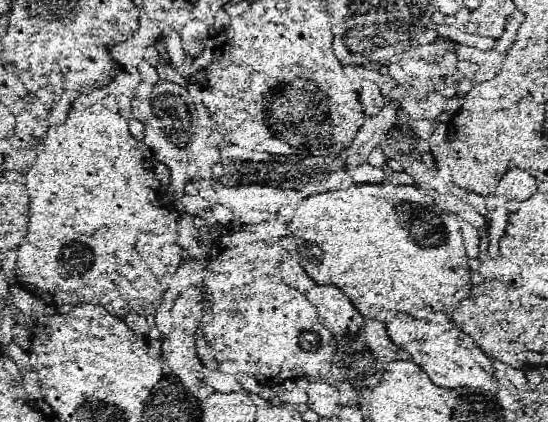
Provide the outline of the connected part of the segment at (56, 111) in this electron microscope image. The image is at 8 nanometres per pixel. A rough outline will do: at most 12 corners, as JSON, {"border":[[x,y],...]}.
{"border":[[72,92],[50,110],[50,124],[60,124],[68,118],[68,100]]}

